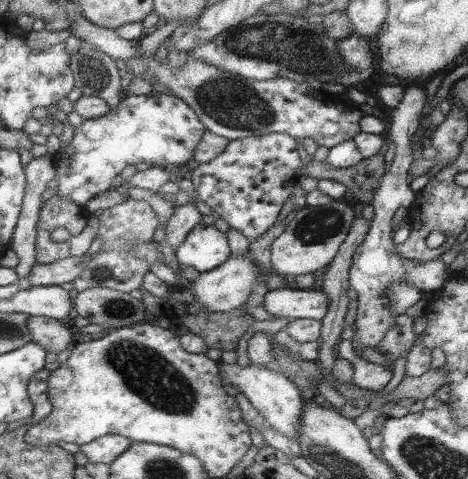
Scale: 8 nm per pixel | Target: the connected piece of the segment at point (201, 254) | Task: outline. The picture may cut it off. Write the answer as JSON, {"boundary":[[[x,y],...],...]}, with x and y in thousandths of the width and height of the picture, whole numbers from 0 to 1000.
{"boundary":[[[427,463],[372,518],[372,530],[382,551],[438,568],[481,547],[496,526],[479,484],[470,484],[457,470]]]}

